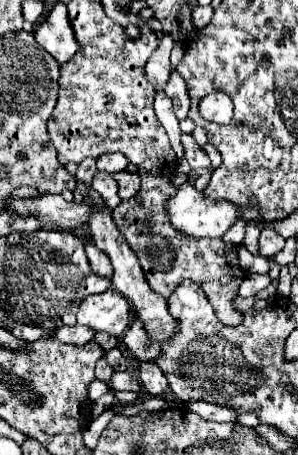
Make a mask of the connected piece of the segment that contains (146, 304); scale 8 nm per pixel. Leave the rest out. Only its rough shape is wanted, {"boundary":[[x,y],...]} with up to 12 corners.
{"boundary":[[93,211],[93,243],[115,269],[113,289],[131,299],[155,341],[173,339],[177,323],[153,293],[137,255],[111,211]]}

